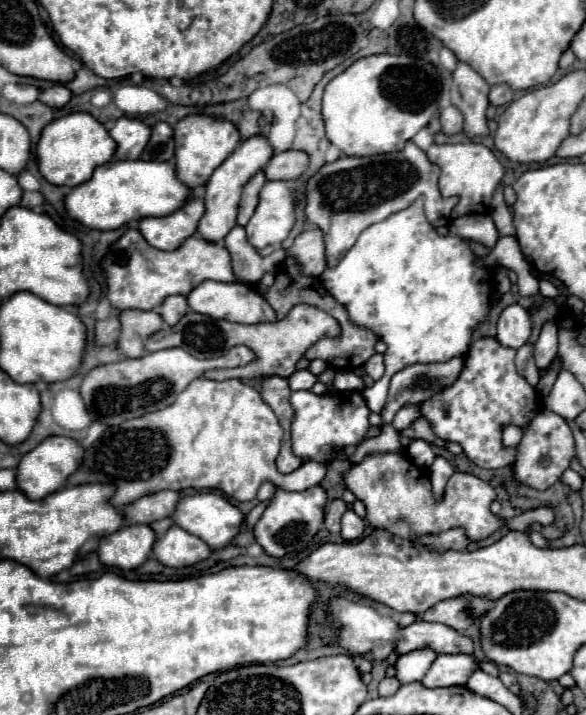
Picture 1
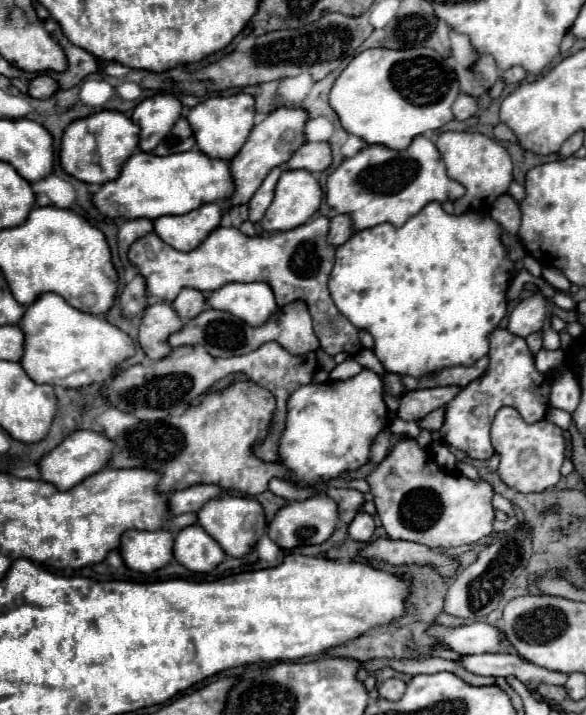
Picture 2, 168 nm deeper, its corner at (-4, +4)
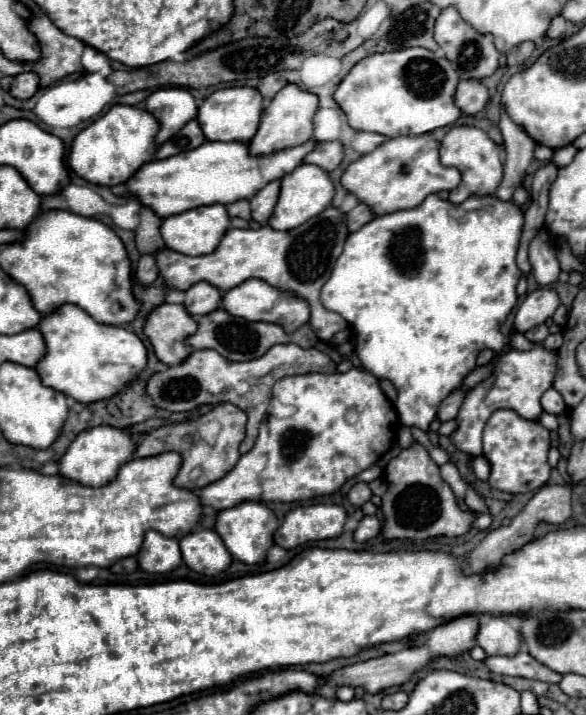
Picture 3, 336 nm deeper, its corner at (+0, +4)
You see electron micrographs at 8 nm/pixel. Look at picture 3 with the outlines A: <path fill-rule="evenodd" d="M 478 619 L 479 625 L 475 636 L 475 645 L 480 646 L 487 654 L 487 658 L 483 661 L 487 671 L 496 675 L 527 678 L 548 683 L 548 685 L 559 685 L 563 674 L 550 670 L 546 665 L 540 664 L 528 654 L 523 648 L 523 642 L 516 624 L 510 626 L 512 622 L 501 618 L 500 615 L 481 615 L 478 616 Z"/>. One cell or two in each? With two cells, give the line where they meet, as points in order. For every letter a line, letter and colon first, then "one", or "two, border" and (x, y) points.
A: two, border (522, 648), (514, 655), (494, 654), (487, 656)

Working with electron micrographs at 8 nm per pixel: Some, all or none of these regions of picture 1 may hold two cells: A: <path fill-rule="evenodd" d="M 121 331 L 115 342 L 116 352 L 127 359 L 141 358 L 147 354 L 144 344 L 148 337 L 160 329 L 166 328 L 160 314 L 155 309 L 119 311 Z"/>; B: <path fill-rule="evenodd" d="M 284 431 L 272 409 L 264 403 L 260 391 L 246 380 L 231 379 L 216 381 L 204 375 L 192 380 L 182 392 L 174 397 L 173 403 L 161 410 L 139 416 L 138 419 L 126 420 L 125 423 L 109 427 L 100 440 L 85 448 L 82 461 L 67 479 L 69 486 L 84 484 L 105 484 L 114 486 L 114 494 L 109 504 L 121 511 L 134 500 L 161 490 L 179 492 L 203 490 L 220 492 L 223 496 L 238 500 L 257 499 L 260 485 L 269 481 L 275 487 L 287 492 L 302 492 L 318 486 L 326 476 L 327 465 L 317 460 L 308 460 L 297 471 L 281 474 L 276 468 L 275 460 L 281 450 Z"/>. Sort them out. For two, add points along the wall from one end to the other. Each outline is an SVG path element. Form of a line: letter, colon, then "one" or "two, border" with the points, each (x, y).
A: one
B: one

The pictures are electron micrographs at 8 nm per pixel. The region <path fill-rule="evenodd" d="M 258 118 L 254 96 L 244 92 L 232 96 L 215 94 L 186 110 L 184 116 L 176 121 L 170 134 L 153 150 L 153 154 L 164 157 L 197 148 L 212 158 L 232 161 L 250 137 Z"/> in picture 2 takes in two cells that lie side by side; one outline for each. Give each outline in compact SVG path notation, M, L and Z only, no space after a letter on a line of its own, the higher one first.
M244 92L232 96L215 94L194 108L186 110L184 116L194 133L197 149L212 158L230 161L240 152L259 118L255 109L254 96L248 93L244 94Z
M185 116L180 117L170 134L153 150L156 156L164 157L174 153L187 152L197 147L196 139Z

